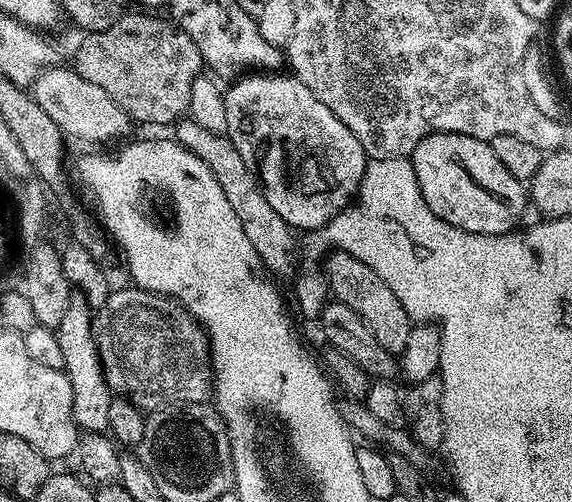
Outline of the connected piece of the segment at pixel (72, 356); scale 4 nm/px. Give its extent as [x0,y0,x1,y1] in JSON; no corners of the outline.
[54,295,114,433]

